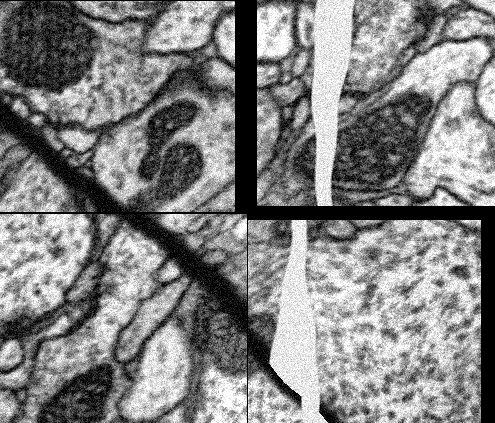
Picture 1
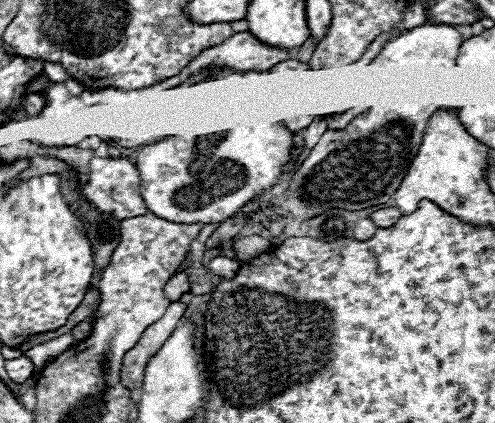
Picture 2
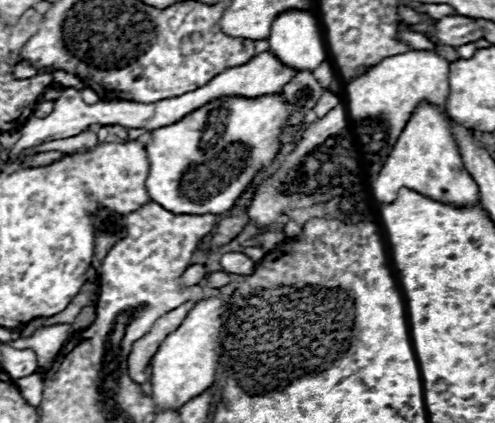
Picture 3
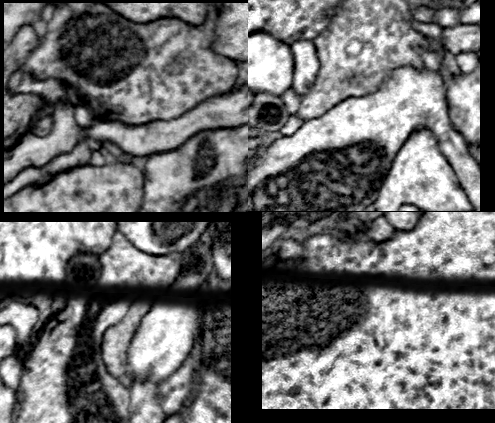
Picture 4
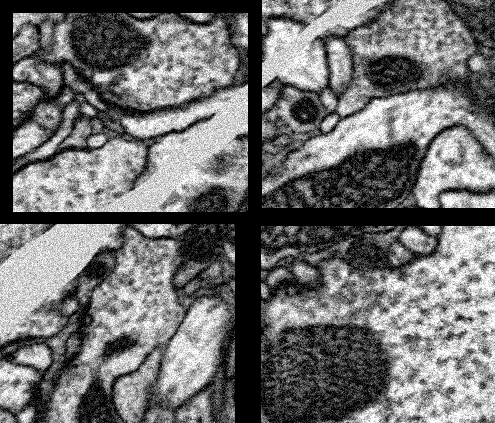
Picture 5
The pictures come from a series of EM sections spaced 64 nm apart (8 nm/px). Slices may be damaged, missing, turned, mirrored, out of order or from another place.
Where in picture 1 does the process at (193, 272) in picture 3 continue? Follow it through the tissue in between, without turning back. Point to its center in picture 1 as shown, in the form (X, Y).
(172, 270)

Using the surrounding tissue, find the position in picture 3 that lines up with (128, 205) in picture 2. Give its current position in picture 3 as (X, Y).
(135, 194)

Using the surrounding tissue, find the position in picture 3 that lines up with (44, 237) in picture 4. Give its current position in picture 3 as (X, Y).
(68, 205)

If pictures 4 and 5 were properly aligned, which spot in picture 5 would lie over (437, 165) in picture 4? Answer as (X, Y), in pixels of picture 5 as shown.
(473, 148)

